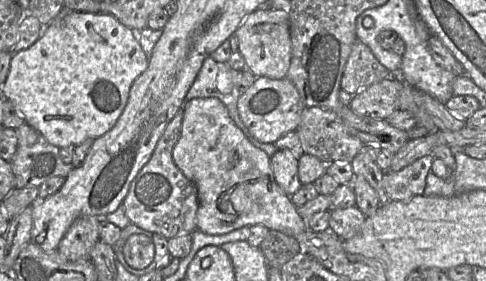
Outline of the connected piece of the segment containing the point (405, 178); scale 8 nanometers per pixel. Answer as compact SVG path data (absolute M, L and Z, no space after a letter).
M426 155L397 172L384 173L383 186L391 201L409 201L424 195L433 155Z

